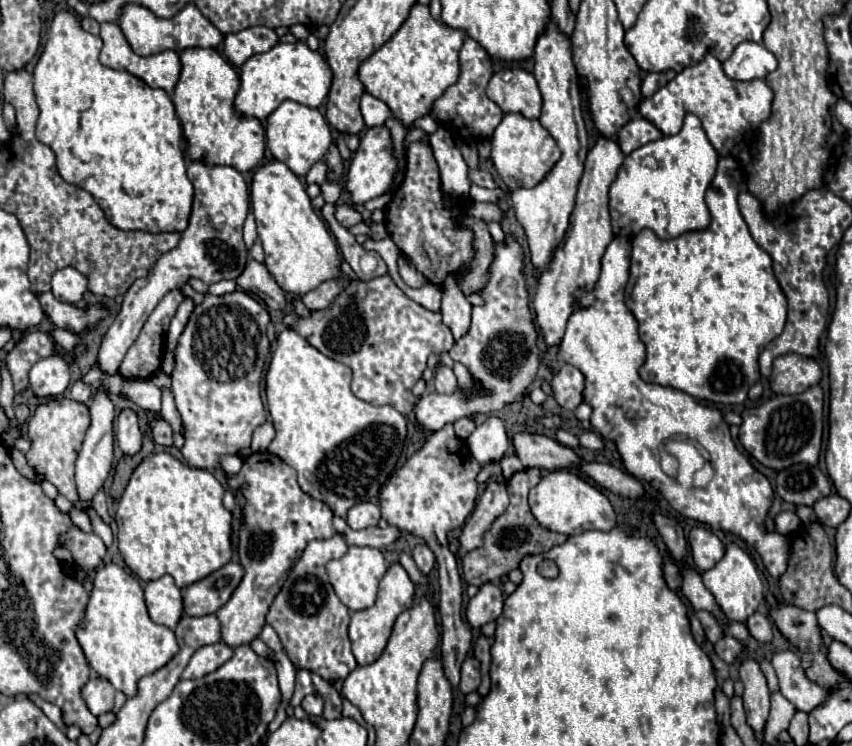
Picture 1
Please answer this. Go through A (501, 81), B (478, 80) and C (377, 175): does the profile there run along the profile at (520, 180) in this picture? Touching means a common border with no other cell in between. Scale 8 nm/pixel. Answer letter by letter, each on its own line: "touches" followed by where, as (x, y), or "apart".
A: touches (520, 114)
B: touches (496, 125)
C: apart

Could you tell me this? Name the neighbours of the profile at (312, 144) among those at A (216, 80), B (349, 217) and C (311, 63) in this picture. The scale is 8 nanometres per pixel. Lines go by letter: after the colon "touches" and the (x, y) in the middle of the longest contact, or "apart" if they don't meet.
A: touches (265, 133)
B: apart
C: touches (290, 100)

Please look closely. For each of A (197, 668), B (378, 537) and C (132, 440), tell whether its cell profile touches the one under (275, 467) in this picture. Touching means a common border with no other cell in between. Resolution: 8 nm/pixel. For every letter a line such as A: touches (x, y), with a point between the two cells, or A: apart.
A: touches (226, 643)
B: touches (332, 525)
C: apart

